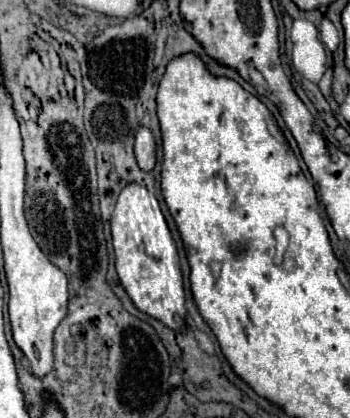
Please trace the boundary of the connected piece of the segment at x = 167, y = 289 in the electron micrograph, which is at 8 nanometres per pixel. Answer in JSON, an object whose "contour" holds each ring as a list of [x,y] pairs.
{"contour":[[[131,182],[121,190],[111,216],[111,234],[115,268],[133,304],[171,330],[185,330],[185,292],[177,248],[157,198],[145,186]]]}

